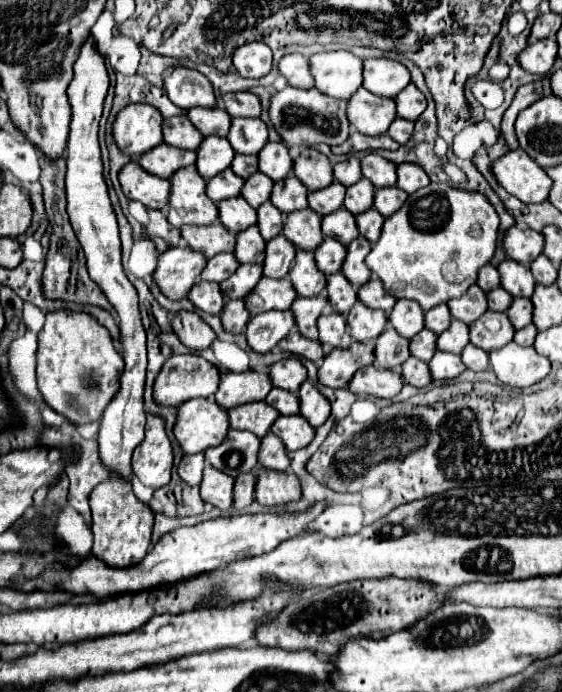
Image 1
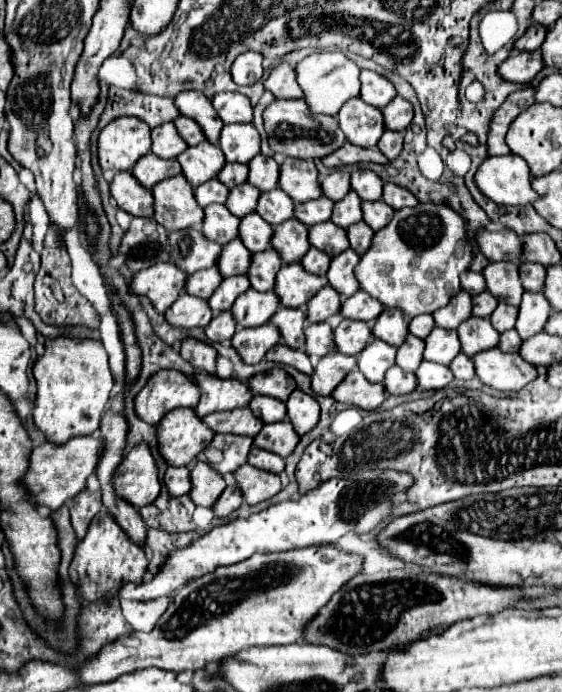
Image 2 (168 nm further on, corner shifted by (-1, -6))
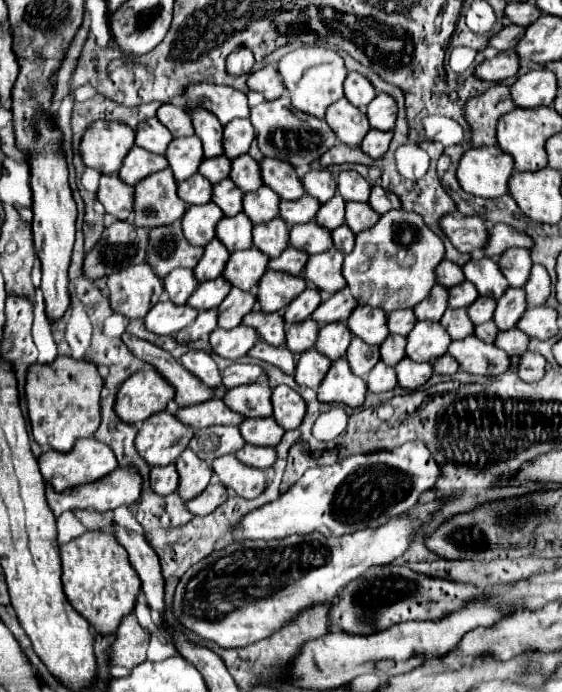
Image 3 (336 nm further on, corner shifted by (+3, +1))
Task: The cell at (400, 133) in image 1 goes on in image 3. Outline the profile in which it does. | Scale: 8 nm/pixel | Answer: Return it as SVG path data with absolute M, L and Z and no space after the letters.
M370 129L366 133L366 137L362 139L362 145L360 149L370 155L372 159L380 159L386 151L388 151L388 145L390 145L390 139L392 139L392 131L376 131L376 129Z

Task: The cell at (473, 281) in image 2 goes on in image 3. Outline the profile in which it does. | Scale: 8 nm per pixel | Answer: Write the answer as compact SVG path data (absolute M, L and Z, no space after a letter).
M446 259L436 267L436 273L438 273L438 285L444 285L444 287L454 287L456 283L464 281L462 267L458 267L456 263L446 261Z

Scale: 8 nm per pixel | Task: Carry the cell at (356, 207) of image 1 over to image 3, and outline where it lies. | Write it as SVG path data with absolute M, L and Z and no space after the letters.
M334 195L334 199L330 199L328 203L320 205L320 211L318 215L314 217L314 221L320 225L320 227L326 227L328 231L340 227L344 223L344 201L340 195Z

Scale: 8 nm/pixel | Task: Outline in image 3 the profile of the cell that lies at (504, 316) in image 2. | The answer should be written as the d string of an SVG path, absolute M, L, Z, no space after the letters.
M478 297L478 299L468 307L470 321L472 321L474 325L480 325L480 323L484 323L484 321L490 321L492 315L494 315L494 305L496 305L496 299Z

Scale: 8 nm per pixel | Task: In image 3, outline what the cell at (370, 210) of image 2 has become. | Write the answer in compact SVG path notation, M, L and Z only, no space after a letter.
M346 203L346 215L344 215L344 225L350 227L350 231L360 233L378 223L378 213L370 209L368 203Z

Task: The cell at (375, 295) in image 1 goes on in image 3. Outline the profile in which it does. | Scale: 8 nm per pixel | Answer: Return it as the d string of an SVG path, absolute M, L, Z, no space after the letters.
M344 287L338 293L334 293L330 299L320 303L320 307L316 307L316 311L312 313L312 319L318 321L320 325L334 323L334 321L344 321L352 313L354 307L358 307L358 303L350 295L348 287Z

